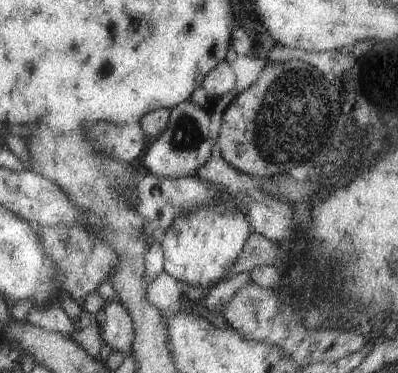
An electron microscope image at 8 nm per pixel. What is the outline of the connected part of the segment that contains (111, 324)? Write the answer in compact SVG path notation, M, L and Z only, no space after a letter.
M114 297L105 301L99 312L92 317L101 328L99 332L106 350L131 352L133 320Z

